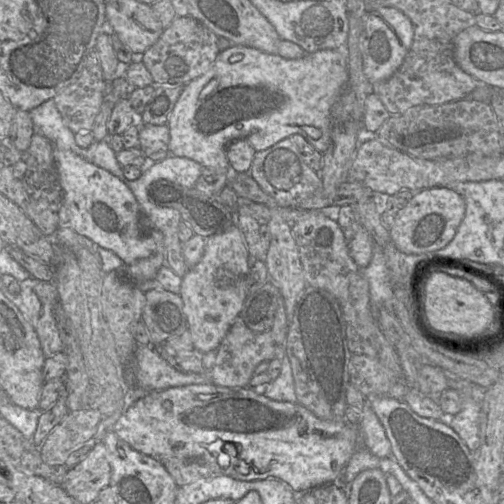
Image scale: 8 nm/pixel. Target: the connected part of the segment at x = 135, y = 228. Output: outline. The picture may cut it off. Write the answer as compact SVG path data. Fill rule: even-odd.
M54 147L56 171L63 192L59 210L59 227L70 228L110 250L126 265L149 257L156 248L152 237L142 233L140 206L129 187L118 177L70 150Z

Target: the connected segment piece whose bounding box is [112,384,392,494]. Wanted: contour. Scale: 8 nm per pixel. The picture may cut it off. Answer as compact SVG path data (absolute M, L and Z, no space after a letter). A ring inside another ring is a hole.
M197 384L146 392L129 403L112 431L134 450L155 459L200 461L210 470L210 475L227 475L242 481L275 478L298 494L338 482L359 447L365 447L379 458L392 457L385 429L368 404L362 411L359 426L355 427L346 421L322 420L299 403L271 400L254 393L251 387L227 388Z

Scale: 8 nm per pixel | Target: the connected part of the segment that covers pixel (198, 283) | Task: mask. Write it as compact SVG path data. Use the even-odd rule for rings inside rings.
M235 224L220 234L205 238L203 256L182 278L179 293L194 350L203 354L218 348L239 317L248 294L248 274L249 252L243 234Z

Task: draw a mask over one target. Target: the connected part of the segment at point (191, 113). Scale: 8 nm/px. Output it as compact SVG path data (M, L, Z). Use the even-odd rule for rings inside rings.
M346 44L337 50L306 53L298 59L287 59L249 46L232 45L219 52L206 73L183 86L167 122L169 153L192 159L204 168L227 168L226 148L234 140L247 140L256 151L261 151L293 134L300 134L323 154L331 141L331 108L347 84Z

